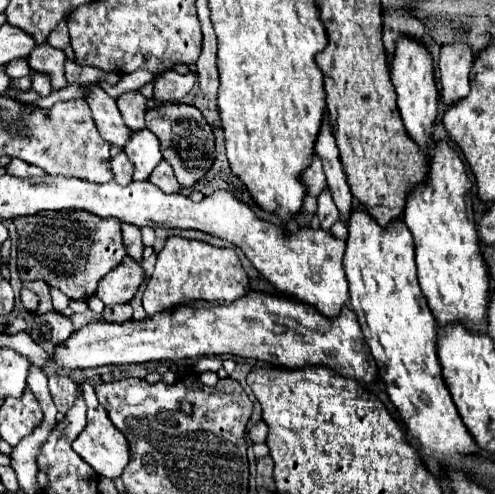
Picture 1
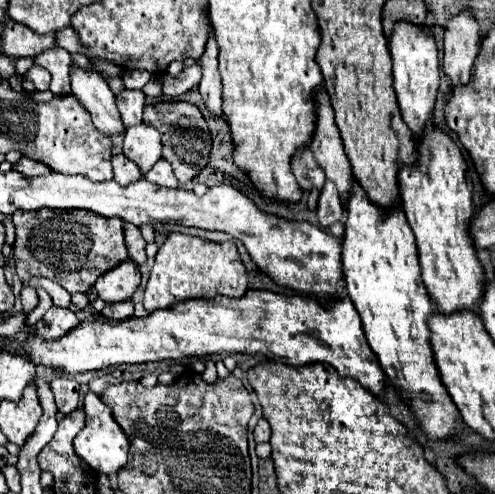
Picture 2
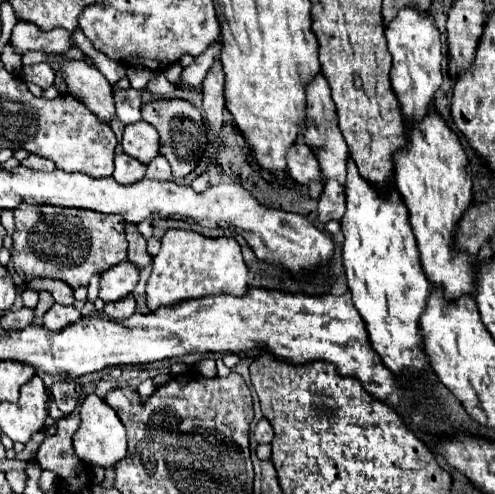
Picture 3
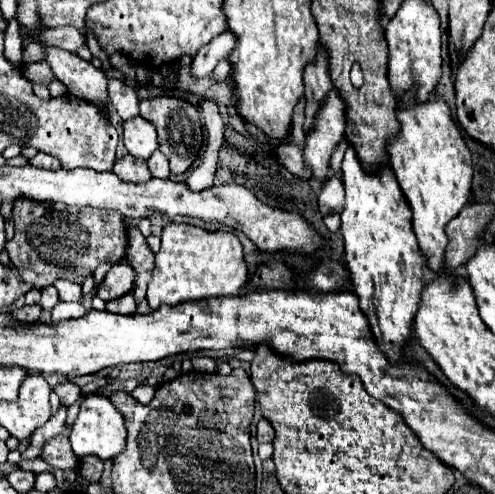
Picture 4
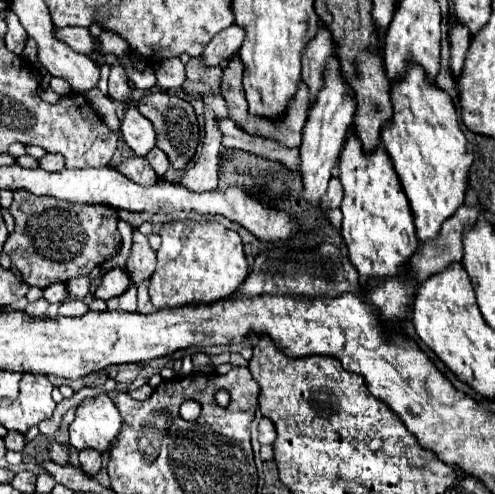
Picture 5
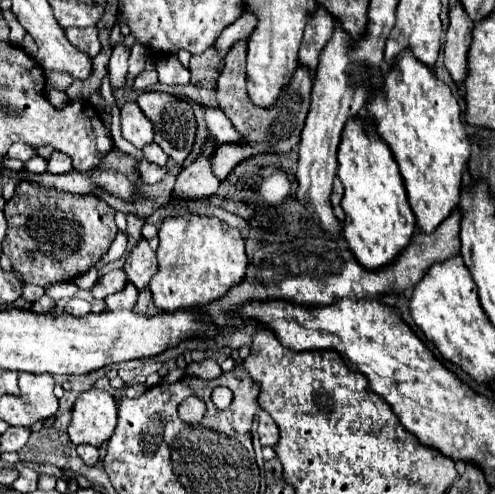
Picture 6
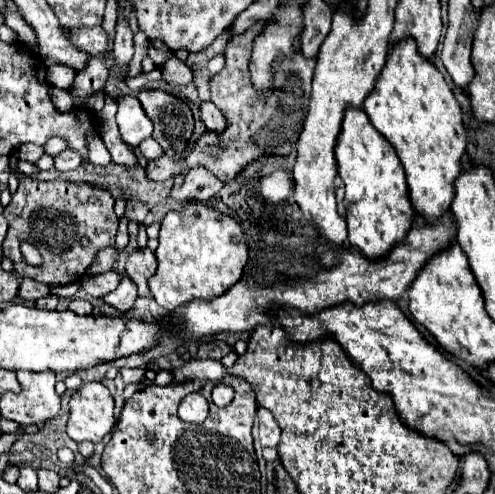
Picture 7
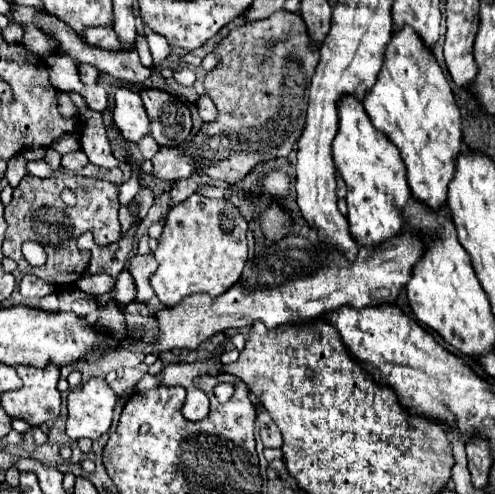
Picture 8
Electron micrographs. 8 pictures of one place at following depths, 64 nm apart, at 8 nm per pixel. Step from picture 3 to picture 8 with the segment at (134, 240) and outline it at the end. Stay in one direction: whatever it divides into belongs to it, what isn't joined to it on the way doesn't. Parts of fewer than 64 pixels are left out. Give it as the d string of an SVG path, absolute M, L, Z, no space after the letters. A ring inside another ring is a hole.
M152 254L148 256L132 256L130 262L128 262L128 272L132 274L134 282L136 282L136 288L138 288L138 294L136 294L136 300L138 302L148 302L154 292L152 292L152 286L150 286L150 276L156 272L158 268L158 262L154 260Z

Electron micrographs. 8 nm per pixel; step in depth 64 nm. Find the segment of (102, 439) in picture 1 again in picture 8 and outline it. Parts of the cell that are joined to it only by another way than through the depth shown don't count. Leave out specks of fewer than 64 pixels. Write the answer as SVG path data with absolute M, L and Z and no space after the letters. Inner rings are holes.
M90 378L86 384L72 388L68 394L66 434L72 440L98 440L112 424L116 398L118 396L102 378Z

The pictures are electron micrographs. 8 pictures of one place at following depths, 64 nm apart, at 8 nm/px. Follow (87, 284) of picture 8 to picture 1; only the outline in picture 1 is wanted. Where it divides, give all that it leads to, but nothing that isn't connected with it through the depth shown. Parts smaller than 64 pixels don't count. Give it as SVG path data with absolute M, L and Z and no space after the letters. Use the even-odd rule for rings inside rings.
M126 256L122 264L118 264L112 272L108 272L104 280L100 280L96 296L104 304L126 304L134 298L142 280L144 280L144 268L140 266L140 262Z

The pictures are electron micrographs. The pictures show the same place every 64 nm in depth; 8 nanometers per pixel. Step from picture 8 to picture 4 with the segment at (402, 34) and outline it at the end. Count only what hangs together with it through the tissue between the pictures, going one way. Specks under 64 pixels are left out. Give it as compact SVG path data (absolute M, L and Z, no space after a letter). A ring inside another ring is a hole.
M408 92L400 102L398 120L402 128L400 134L390 140L388 156L390 168L410 204L412 228L426 258L426 266L440 274L444 272L444 250L448 244L444 228L470 200L472 154L450 116L450 108L440 98L414 104L412 94L414 92Z

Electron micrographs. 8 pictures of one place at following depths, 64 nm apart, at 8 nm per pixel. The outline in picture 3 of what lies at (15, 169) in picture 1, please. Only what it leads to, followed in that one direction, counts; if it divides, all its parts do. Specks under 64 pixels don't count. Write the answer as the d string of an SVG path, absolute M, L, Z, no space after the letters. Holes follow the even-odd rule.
M30 154L26 160L20 162L20 166L30 168L30 170L34 170L34 172L52 172L52 170L56 168L50 160L44 160L44 158L36 156L36 154Z

